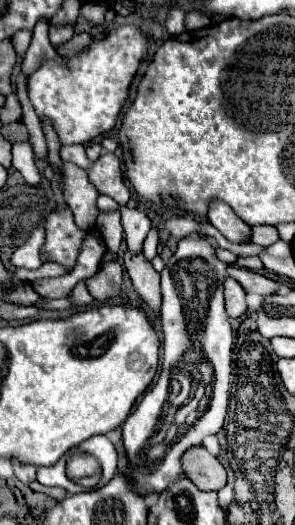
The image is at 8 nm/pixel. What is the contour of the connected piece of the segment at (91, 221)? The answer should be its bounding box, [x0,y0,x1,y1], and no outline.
[63,163,119,229]

